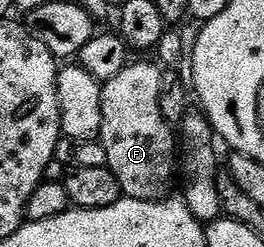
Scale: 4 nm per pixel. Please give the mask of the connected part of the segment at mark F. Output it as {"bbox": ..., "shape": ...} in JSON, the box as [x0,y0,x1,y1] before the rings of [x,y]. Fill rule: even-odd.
{"bbox":[100,62,176,201],"shape":[[[131,62],[123,71],[116,73],[104,84],[102,89],[102,133],[100,141],[104,145],[106,166],[120,181],[120,189],[127,199],[140,201],[162,201],[171,194],[170,186],[176,175],[176,161],[174,165],[174,145],[176,149],[175,128],[161,115],[160,109],[160,81],[163,68],[157,62]]]}

